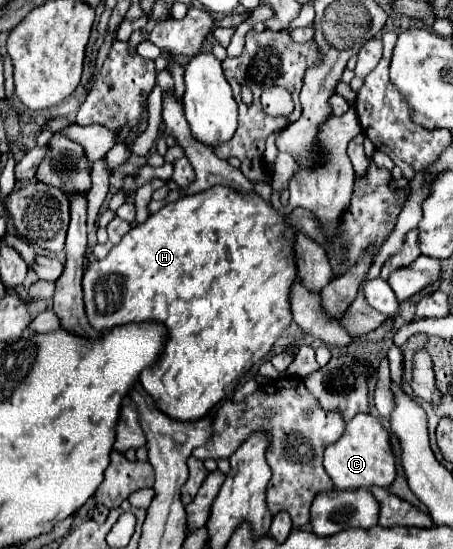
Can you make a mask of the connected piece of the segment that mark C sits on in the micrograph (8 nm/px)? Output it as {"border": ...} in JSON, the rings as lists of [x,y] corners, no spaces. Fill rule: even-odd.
{"border":[[[356,415],[346,425],[344,435],[324,451],[324,467],[338,491],[390,487],[396,477],[396,457],[390,445],[388,431],[374,415]]]}

